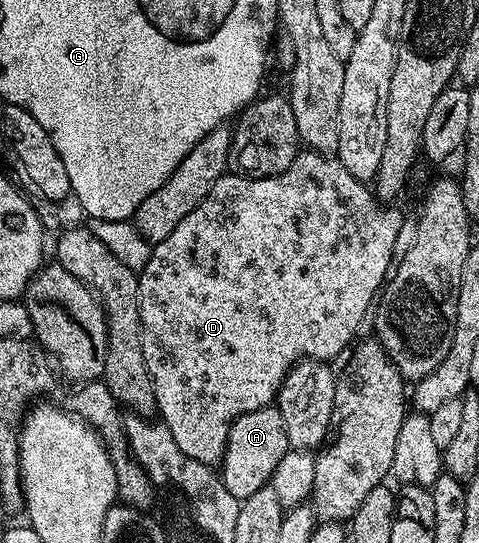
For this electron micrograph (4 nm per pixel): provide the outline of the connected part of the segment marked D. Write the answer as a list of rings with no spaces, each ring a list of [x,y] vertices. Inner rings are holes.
[[[302,151],[283,173],[275,177],[244,177],[227,172],[216,179],[203,201],[181,219],[166,239],[151,248],[148,263],[138,273],[142,354],[154,388],[157,416],[168,427],[168,431],[172,431],[172,439],[176,439],[176,447],[180,447],[184,455],[204,465],[217,466],[226,450],[231,423],[240,415],[248,415],[248,411],[275,404],[278,392],[292,366],[307,359],[330,363],[333,362],[333,357],[341,358],[351,348],[352,342],[359,336],[357,333],[362,320],[365,317],[367,320],[396,261],[394,244],[397,243],[398,232],[402,229],[402,213],[394,208],[398,207],[387,207],[379,201],[363,182],[348,172],[348,167],[344,167],[344,163],[340,163],[337,156]]]

